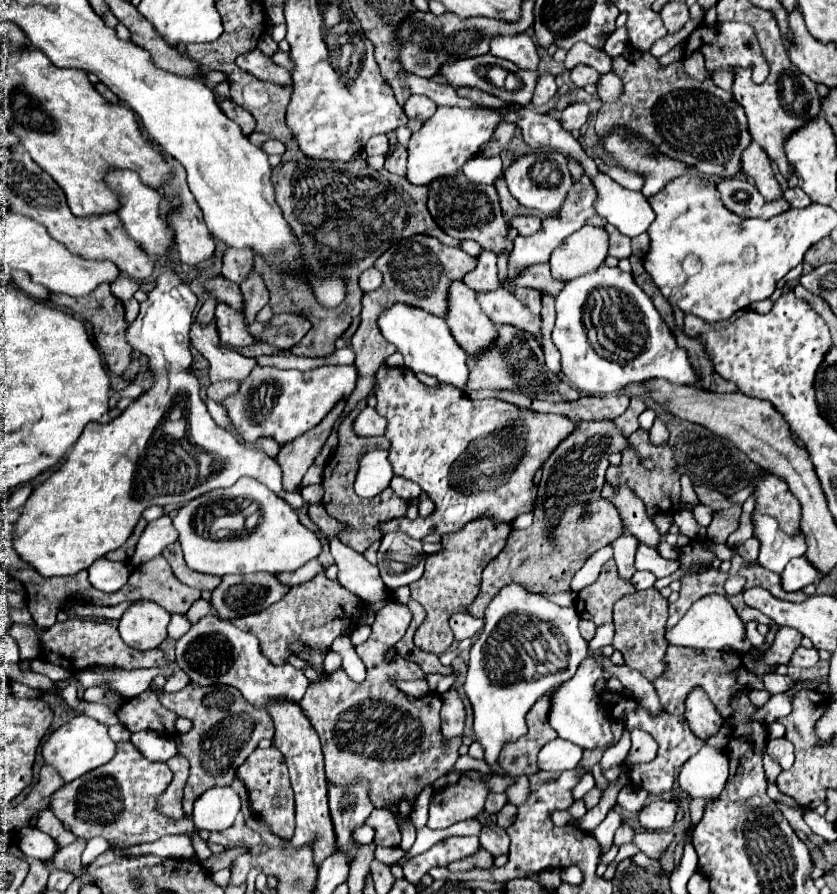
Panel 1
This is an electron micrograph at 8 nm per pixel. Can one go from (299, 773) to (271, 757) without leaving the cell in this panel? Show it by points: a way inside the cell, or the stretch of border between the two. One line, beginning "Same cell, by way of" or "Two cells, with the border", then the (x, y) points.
Two cells, with the border (273, 745), (284, 755), (284, 760), (289, 770), (293, 797), (295, 797), (294, 831), (293, 838), (289, 842)

